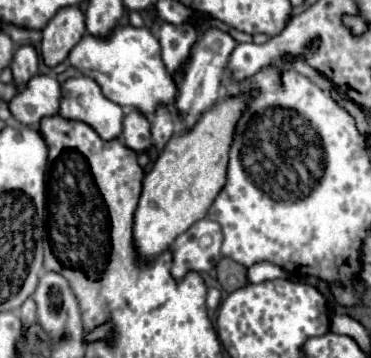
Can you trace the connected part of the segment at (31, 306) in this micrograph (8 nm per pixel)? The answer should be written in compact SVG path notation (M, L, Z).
M27 298L25 300L25 304L19 308L19 318L23 320L23 324L25 326L29 326L29 324L33 324L33 320L35 320L35 300L33 298Z

